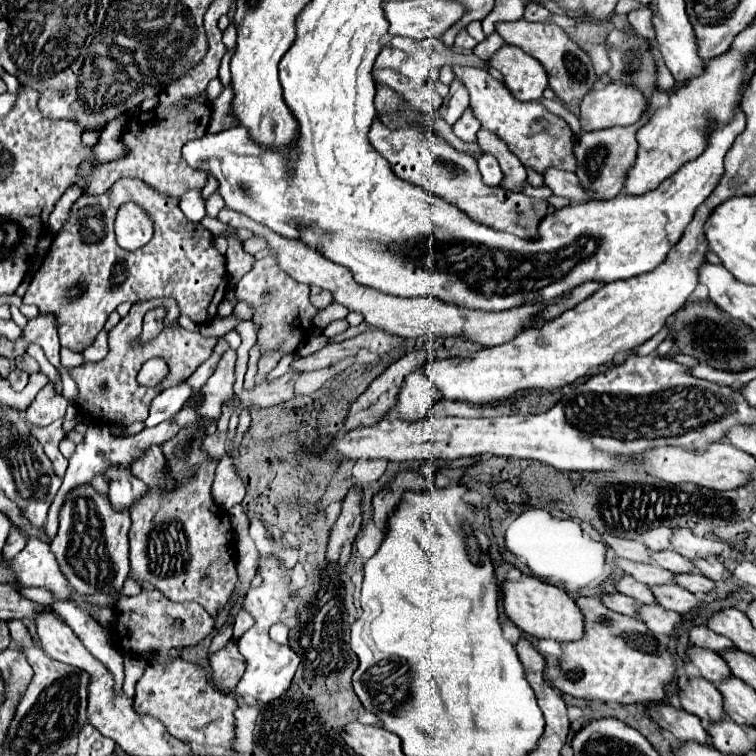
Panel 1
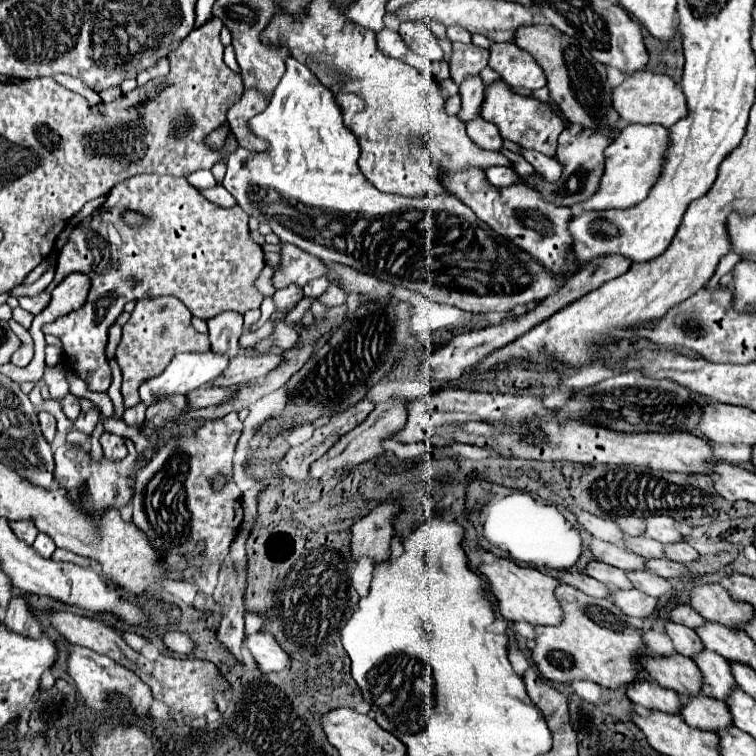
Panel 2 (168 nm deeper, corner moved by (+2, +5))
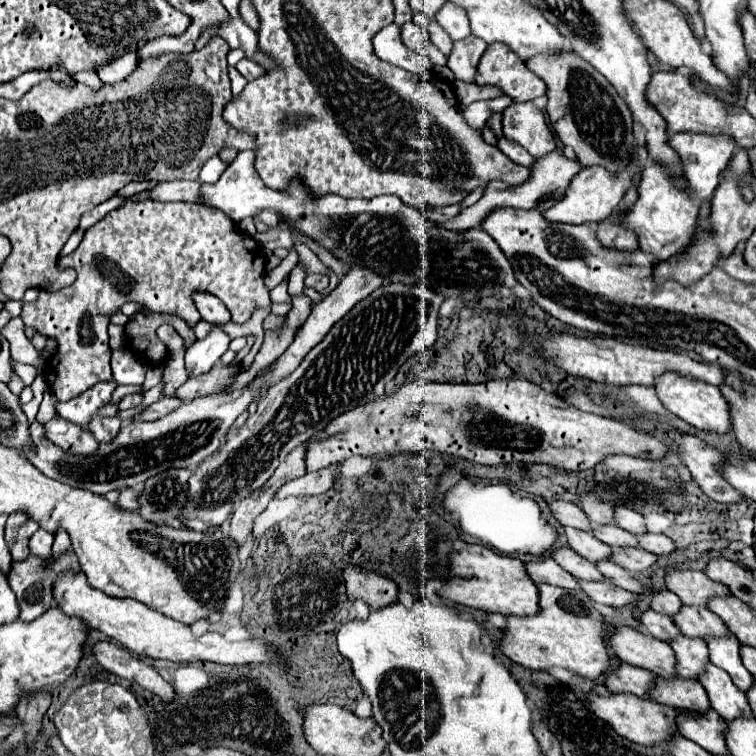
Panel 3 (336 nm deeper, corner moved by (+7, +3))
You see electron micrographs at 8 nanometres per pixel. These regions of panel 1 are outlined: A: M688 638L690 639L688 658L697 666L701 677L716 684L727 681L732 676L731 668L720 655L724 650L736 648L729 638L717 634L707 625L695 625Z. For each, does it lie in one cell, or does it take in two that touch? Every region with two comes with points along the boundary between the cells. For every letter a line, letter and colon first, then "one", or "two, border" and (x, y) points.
A: two, border (690, 645), (701, 646), (704, 649), (710, 649), (719, 653)

